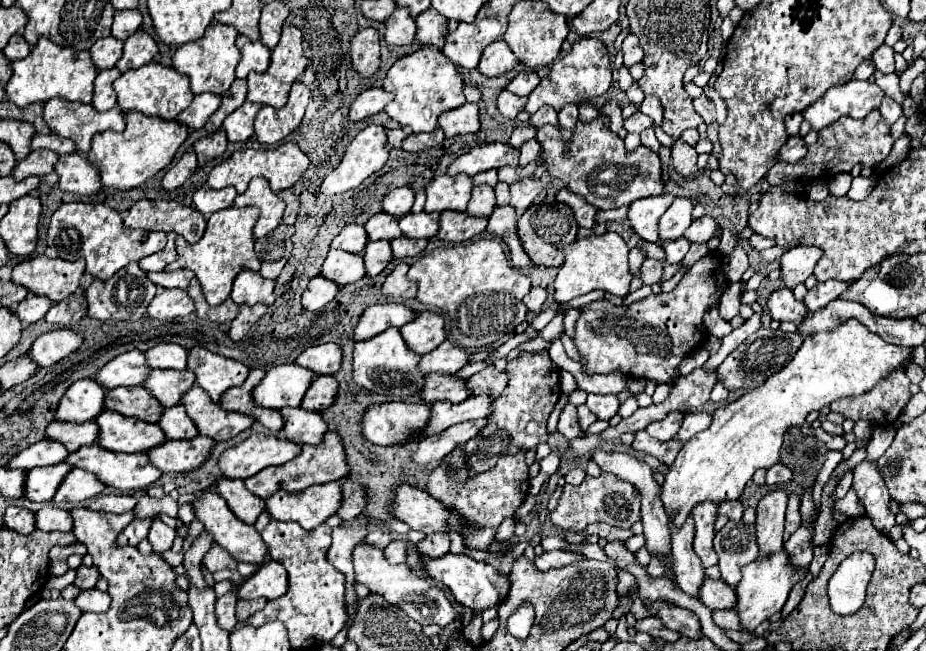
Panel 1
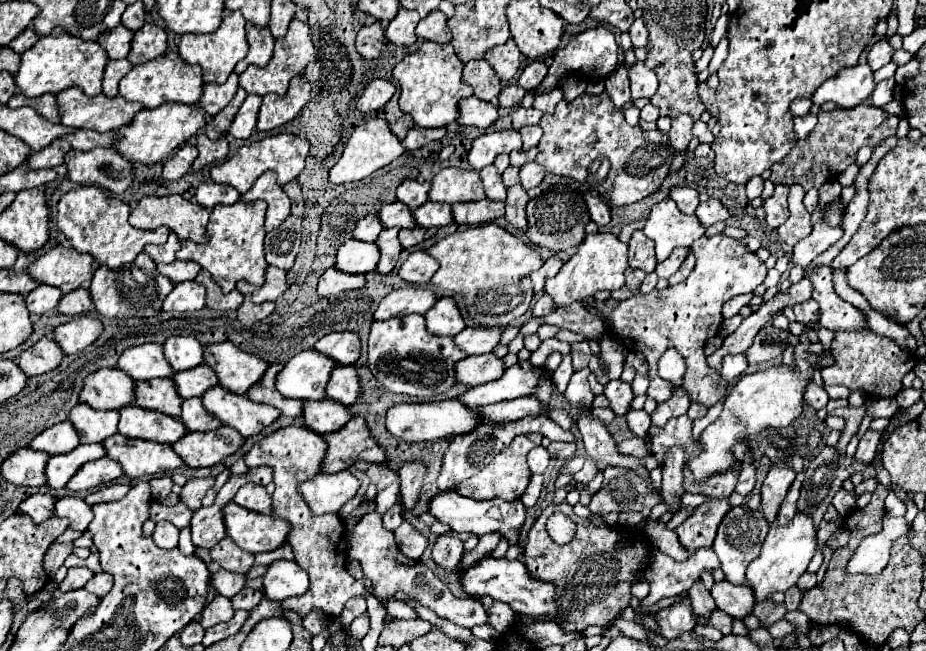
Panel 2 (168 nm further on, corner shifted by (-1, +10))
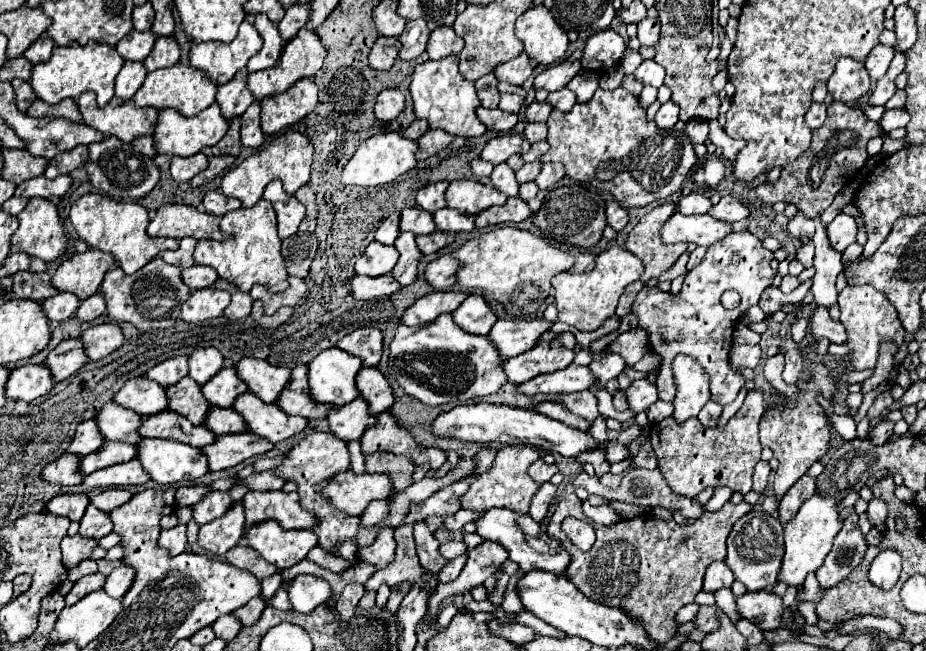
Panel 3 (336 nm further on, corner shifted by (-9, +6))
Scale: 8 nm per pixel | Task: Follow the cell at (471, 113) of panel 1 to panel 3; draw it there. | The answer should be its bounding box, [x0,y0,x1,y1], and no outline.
[476,107,516,133]

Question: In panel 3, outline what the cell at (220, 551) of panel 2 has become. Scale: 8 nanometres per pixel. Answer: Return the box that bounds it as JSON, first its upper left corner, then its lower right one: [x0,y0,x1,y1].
[226,545,278,579]

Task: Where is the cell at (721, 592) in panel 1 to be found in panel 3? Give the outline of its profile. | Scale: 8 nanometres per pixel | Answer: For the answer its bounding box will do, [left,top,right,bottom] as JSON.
[738,591,782,629]

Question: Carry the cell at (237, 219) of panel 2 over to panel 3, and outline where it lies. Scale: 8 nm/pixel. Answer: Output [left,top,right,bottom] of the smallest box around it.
[182,199,288,293]

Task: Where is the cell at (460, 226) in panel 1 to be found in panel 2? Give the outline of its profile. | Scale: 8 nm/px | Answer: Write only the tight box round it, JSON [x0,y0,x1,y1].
[452,201,504,225]

